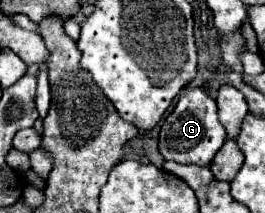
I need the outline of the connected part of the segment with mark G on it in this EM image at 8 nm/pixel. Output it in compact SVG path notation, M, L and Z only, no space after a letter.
M203 89L185 91L175 109L167 115L159 131L159 151L163 159L175 163L193 163L193 165L211 165L215 153L223 147L227 133L217 117L215 99L211 99Z

